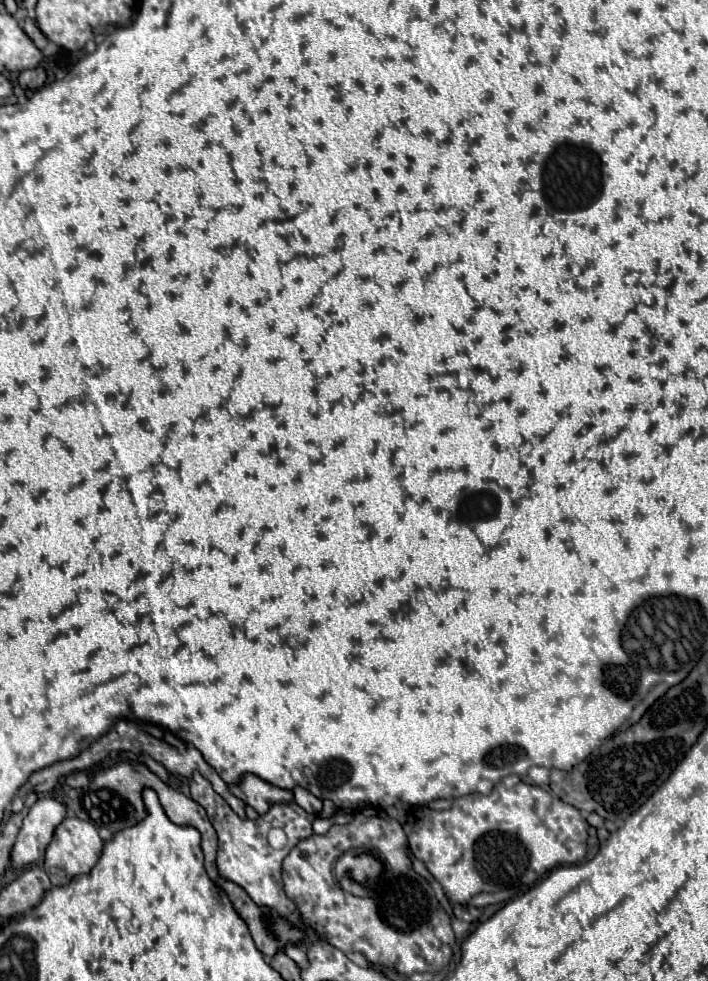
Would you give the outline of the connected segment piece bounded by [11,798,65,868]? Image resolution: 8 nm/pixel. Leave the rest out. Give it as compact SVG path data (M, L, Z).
M39 798L27 812L15 846L11 850L11 866L21 868L43 858L53 838L53 830L65 816L65 806L55 798Z

